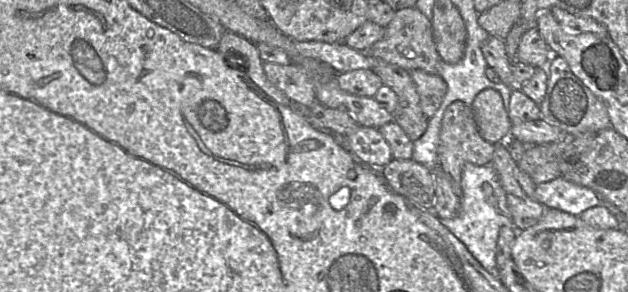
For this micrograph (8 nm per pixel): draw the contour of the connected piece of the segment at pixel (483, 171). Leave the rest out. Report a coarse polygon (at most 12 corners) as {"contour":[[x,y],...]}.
{"contour":[[465,163],[459,211],[442,224],[488,272],[512,224],[492,164]]}

